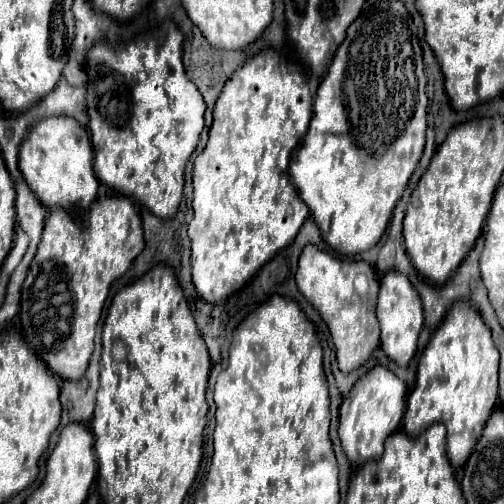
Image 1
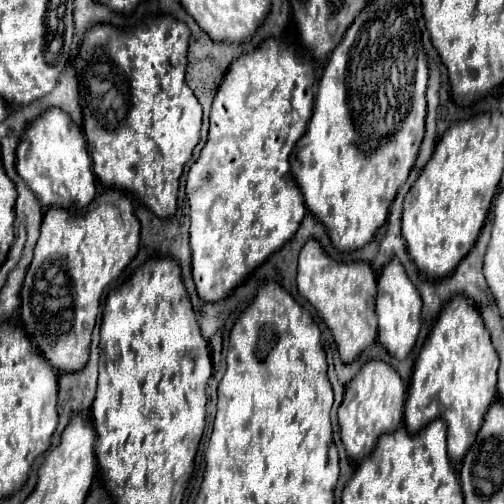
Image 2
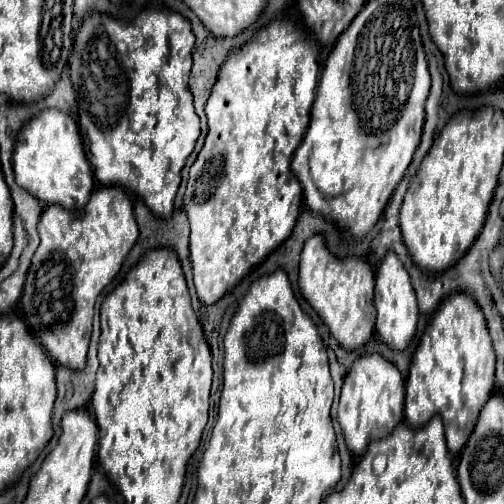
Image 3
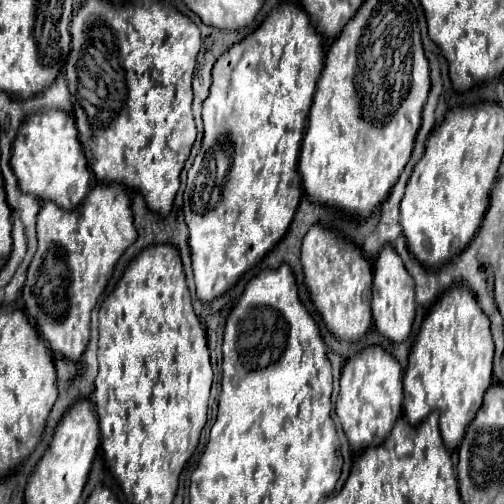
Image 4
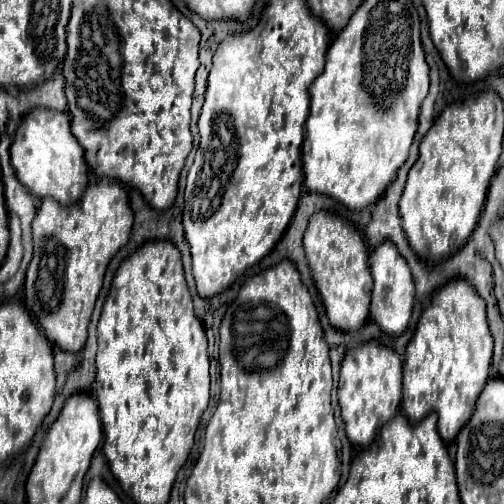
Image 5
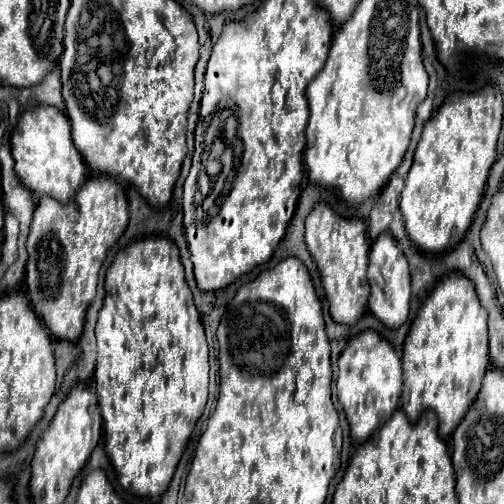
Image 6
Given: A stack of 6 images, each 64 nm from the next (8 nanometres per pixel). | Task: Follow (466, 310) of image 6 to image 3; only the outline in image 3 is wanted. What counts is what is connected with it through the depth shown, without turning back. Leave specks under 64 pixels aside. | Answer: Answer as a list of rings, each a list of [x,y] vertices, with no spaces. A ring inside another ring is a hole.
[[[452,294],[442,300],[414,352],[406,382],[406,424],[420,428],[438,414],[446,426],[450,454],[460,454],[476,426],[482,406],[494,392],[494,372],[496,356],[482,310],[468,294]]]

